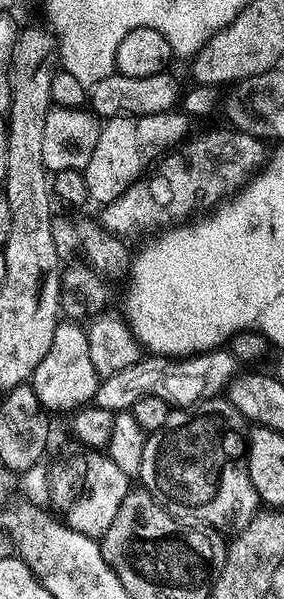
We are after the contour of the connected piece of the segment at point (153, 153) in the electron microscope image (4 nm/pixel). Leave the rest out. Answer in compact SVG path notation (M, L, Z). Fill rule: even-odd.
M182 110L109 117L102 124L100 138L96 138L96 150L92 150L92 158L88 158L88 166L84 169L90 200L98 203L98 206L105 206L120 198L130 186L147 174L151 165L162 160L191 135L190 123L191 117Z

